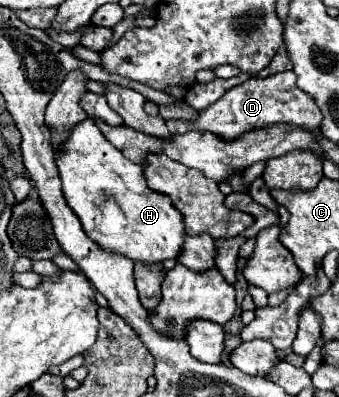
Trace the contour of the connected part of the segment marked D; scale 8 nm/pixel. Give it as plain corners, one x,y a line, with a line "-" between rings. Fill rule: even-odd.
284,71
270,77
250,77
242,85
236,85
228,89
216,103
210,107
198,111
196,119
168,119
166,127
172,133
188,133
188,131
210,131
214,135
220,135
224,141
232,141
242,137
248,131
254,129
266,129
274,123
288,123
292,127
302,127
306,131
312,131
320,125
320,109
316,107
314,99
310,99
308,93
300,91
296,85
296,73

